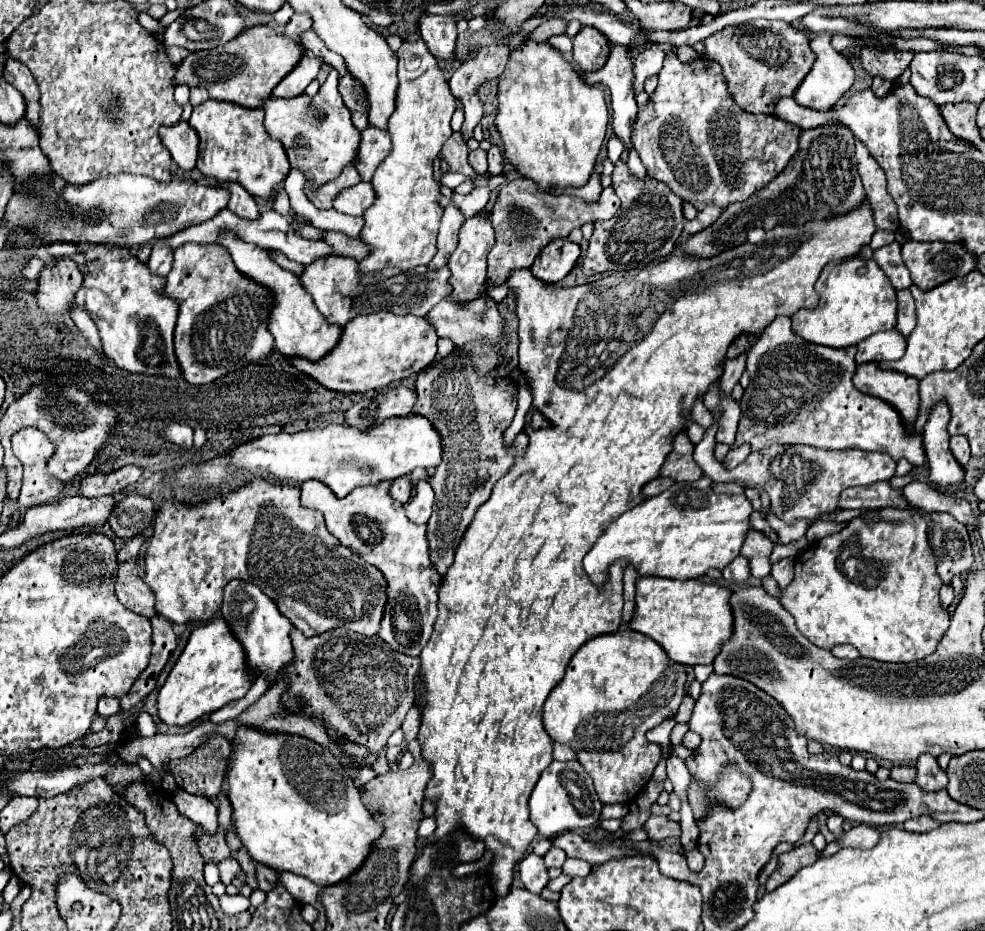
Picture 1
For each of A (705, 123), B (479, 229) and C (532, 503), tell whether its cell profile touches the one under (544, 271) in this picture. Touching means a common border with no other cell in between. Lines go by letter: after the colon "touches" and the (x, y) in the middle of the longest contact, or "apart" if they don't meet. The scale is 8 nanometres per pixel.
A: apart
B: apart
C: touches (539, 278)

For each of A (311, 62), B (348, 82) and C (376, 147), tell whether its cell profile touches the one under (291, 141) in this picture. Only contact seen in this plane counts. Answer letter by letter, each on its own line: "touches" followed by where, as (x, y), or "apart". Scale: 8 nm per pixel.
A: touches (287, 98)
B: touches (346, 107)
C: touches (358, 147)

